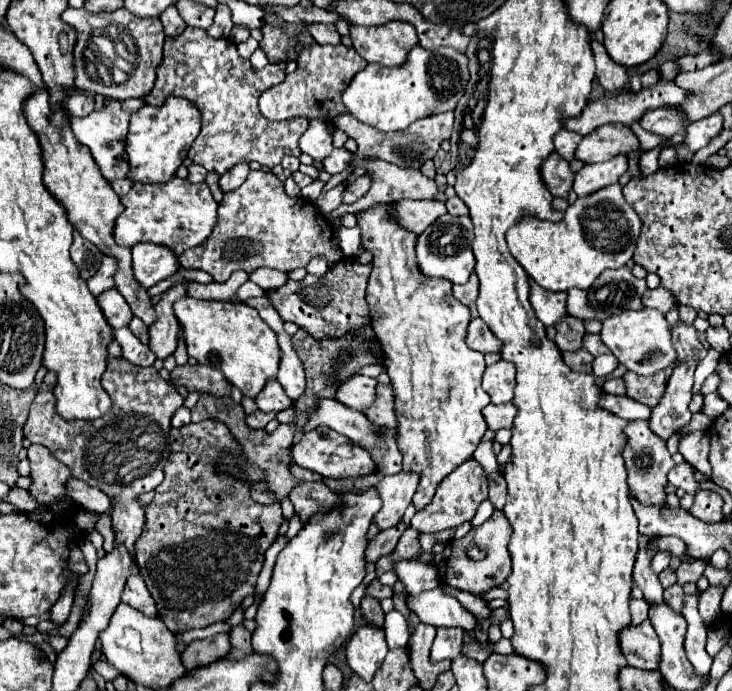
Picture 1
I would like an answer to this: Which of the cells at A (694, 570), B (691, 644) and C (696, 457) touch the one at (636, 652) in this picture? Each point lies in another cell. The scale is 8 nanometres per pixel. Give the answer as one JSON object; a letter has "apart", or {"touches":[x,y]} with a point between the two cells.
{"A":"apart","B":"apart","C":"apart"}

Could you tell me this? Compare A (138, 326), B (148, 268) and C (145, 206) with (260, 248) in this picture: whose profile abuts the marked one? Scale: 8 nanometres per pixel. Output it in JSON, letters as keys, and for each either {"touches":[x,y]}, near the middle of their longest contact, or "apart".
{"A":"apart","B":{"touches":[178,262]},"C":{"touches":[207,236]}}

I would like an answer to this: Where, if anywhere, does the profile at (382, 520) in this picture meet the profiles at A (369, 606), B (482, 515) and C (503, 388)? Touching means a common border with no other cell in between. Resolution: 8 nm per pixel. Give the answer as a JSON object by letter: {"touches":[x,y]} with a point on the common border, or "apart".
{"A":"apart","B":"apart","C":"apart"}

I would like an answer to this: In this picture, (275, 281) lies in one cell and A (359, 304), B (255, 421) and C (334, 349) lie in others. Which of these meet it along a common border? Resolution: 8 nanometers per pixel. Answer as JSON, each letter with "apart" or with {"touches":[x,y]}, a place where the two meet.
{"A":{"touches":[278,287]},"B":"apart","C":"apart"}

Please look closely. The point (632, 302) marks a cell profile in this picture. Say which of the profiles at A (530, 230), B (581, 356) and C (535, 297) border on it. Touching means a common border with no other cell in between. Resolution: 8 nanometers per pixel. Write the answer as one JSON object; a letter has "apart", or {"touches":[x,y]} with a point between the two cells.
{"A":{"touches":[595,278]},"B":"apart","C":{"touches":[565,304]}}

